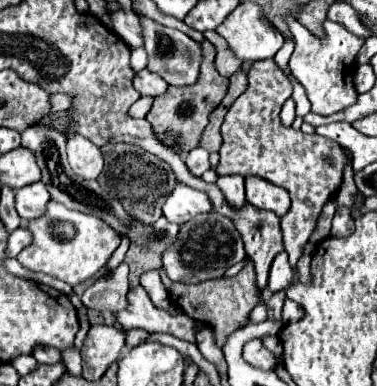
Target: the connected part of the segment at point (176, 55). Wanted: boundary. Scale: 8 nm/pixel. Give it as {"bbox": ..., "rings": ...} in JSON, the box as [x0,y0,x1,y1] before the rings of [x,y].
{"bbox":[140,16,202,86],"rings":[[[142,16],[140,20],[144,26],[144,48],[148,52],[148,70],[160,74],[172,86],[192,86],[194,82],[198,82],[200,62],[202,62],[200,42],[194,42],[190,36],[186,36],[180,30],[160,26],[154,20],[142,18]]]}

